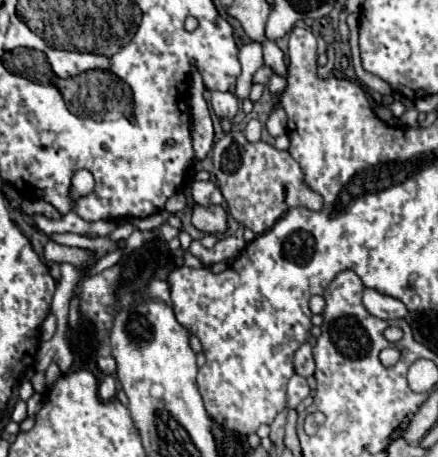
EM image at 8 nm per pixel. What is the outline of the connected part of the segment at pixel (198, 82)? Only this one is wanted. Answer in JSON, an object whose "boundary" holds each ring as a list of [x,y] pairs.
{"boundary":[[[192,62],[191,71],[191,123],[193,123],[193,149],[195,149],[195,157],[199,161],[203,161],[211,149],[213,149],[213,121],[211,121],[211,111],[203,99],[205,93],[205,85],[201,79],[201,73],[197,71],[195,63]]]}

